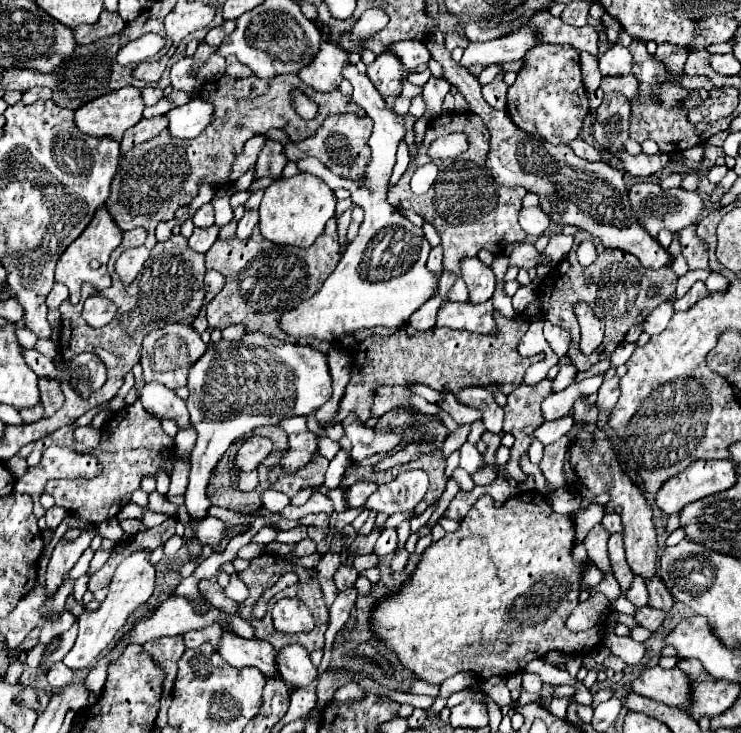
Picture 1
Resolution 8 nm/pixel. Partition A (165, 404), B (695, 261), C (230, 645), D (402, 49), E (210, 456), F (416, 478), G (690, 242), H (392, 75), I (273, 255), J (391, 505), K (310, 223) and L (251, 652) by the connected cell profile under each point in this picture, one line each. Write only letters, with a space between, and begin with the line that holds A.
A
B G
C L
D
E
F J
H
I
K

